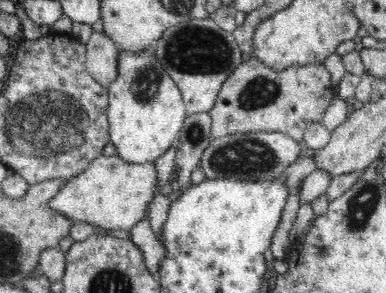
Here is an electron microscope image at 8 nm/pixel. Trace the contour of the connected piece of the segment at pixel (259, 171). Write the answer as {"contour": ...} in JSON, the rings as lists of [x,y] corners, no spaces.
{"contour":[[[280,132],[231,134],[214,138],[203,151],[198,168],[209,180],[274,181],[285,175],[285,170],[300,157],[302,143]]]}

